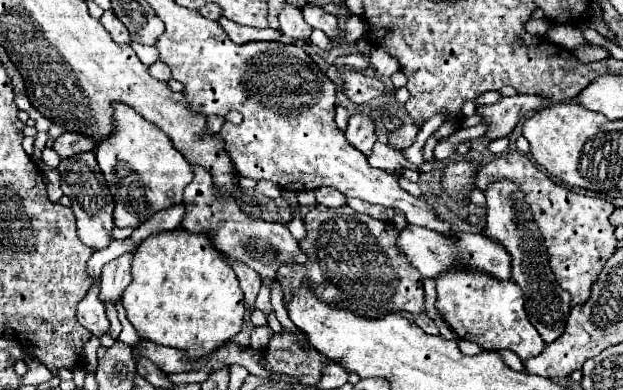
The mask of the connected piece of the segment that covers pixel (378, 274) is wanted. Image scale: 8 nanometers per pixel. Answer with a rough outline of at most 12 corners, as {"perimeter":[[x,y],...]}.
{"perimeter":[[317,204],[277,270],[363,318],[425,312],[391,222]]}

